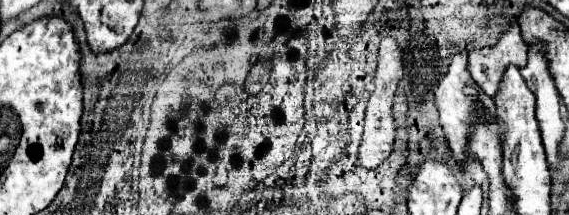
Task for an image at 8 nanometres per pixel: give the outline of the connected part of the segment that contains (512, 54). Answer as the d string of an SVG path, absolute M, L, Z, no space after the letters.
M511 25L501 35L497 45L469 53L469 73L489 97L495 97L501 85L505 67L509 65L515 65L515 67L527 65L527 45L523 43L523 37L517 25Z

